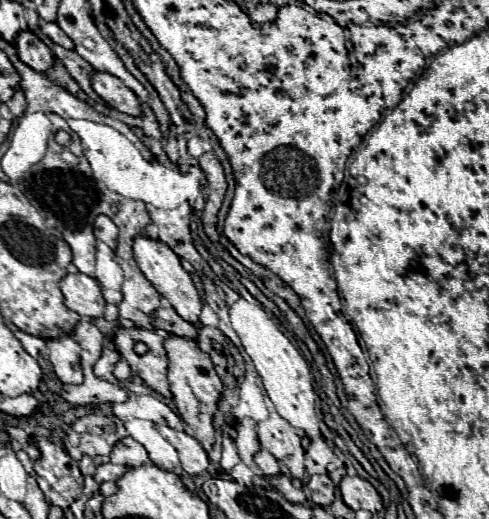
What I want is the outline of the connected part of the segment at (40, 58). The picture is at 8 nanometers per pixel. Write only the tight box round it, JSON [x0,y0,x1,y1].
[16,30,54,72]

